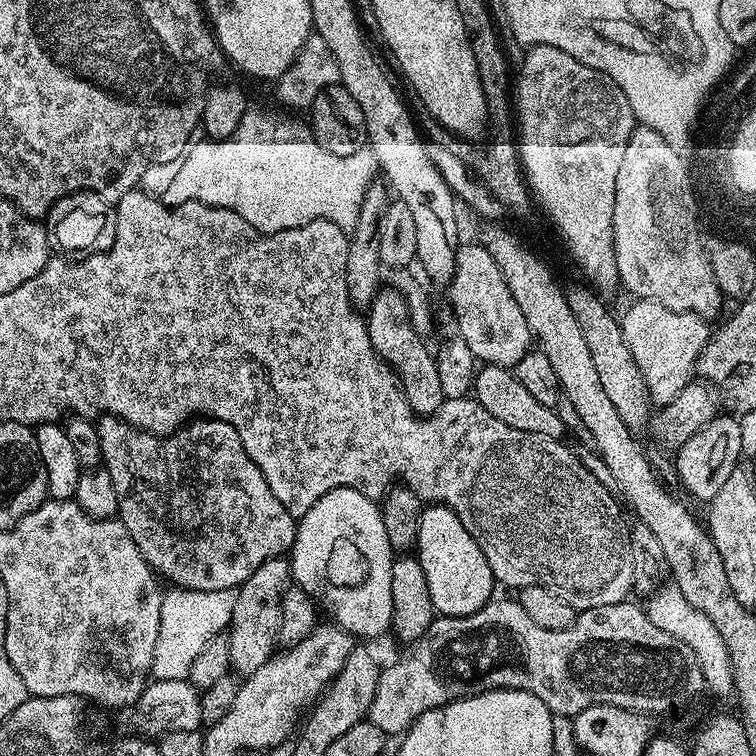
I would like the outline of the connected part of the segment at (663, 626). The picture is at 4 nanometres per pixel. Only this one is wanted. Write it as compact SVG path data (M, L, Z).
M671 582L665 583L658 591L652 593L646 600L646 611L650 622L658 626L658 630L666 630L666 634L674 634L678 642L686 642L690 650L698 658L698 666L702 670L707 691L716 696L731 697L735 693L734 674L730 666L730 650L726 650L726 642L722 642L722 634L714 627L714 622L702 614L702 610L694 610L690 602L678 590L678 586Z

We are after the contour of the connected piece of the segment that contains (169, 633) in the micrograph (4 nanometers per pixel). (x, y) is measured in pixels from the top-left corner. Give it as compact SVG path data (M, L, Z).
M169 587L160 598L160 625L156 657L152 663L152 676L157 680L188 680L194 658L206 650L206 642L221 635L231 625L234 602L238 602L236 589L190 590Z

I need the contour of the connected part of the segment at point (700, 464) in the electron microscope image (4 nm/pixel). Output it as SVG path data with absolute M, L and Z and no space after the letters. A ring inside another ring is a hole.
M718 414L698 434L687 440L683 446L675 449L675 479L680 479L685 490L696 500L707 502L722 490L723 483L741 463L742 430L740 421L732 414Z

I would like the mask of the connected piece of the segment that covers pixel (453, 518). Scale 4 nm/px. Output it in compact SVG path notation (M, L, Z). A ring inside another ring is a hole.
M434 504L421 511L414 552L422 566L422 574L426 574L426 586L430 586L430 602L439 615L469 616L482 610L482 606L486 606L488 601L493 599L492 587L497 587L498 581L492 575L490 562L486 562L486 554L482 554L482 546L478 546L470 530L462 526L458 514L454 514L444 505Z

